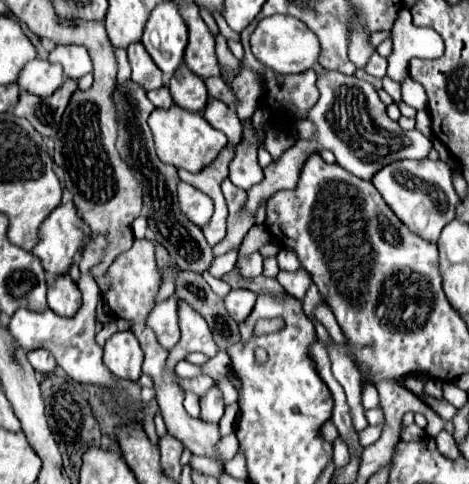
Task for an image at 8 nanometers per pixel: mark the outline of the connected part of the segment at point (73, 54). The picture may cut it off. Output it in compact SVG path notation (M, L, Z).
M56 46L50 52L48 62L58 62L64 68L64 76L74 80L92 72L92 62L84 46Z

